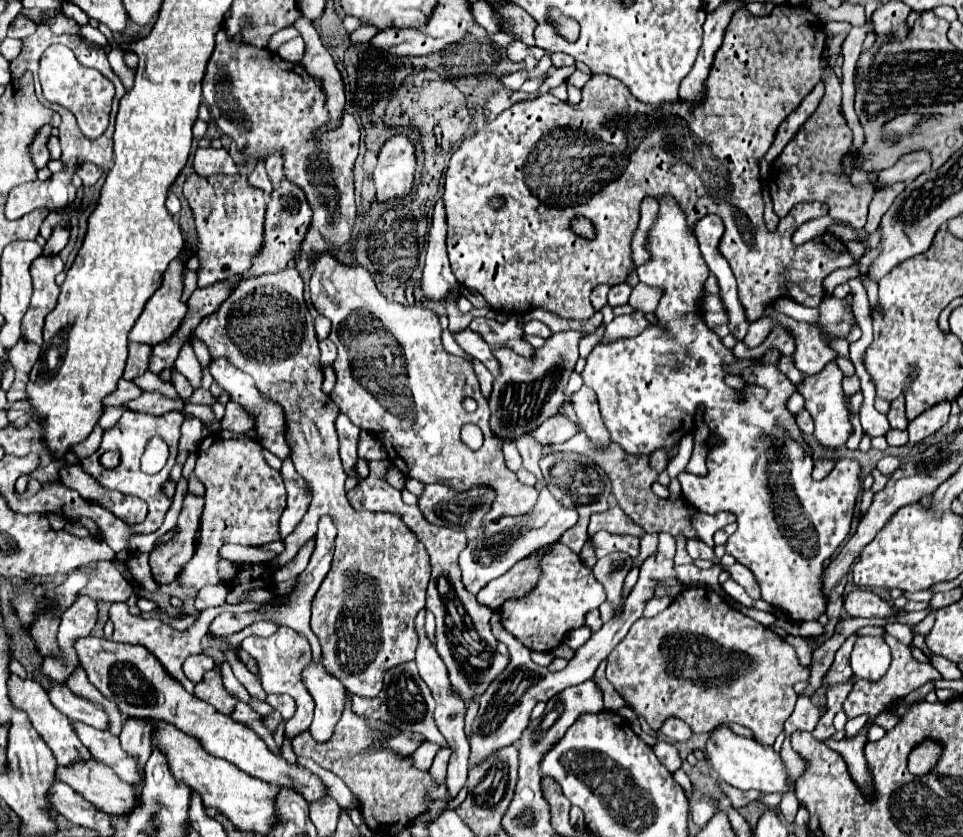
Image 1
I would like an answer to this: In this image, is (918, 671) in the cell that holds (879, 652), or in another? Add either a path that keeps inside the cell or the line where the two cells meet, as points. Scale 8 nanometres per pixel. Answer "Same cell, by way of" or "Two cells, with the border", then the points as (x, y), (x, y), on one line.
Two cells, with the border (856, 679), (877, 681), (887, 673), (887, 670), (890, 668), (892, 662), (892, 654), (890, 646), (885, 642), (885, 640), (883, 640), (883, 637)

